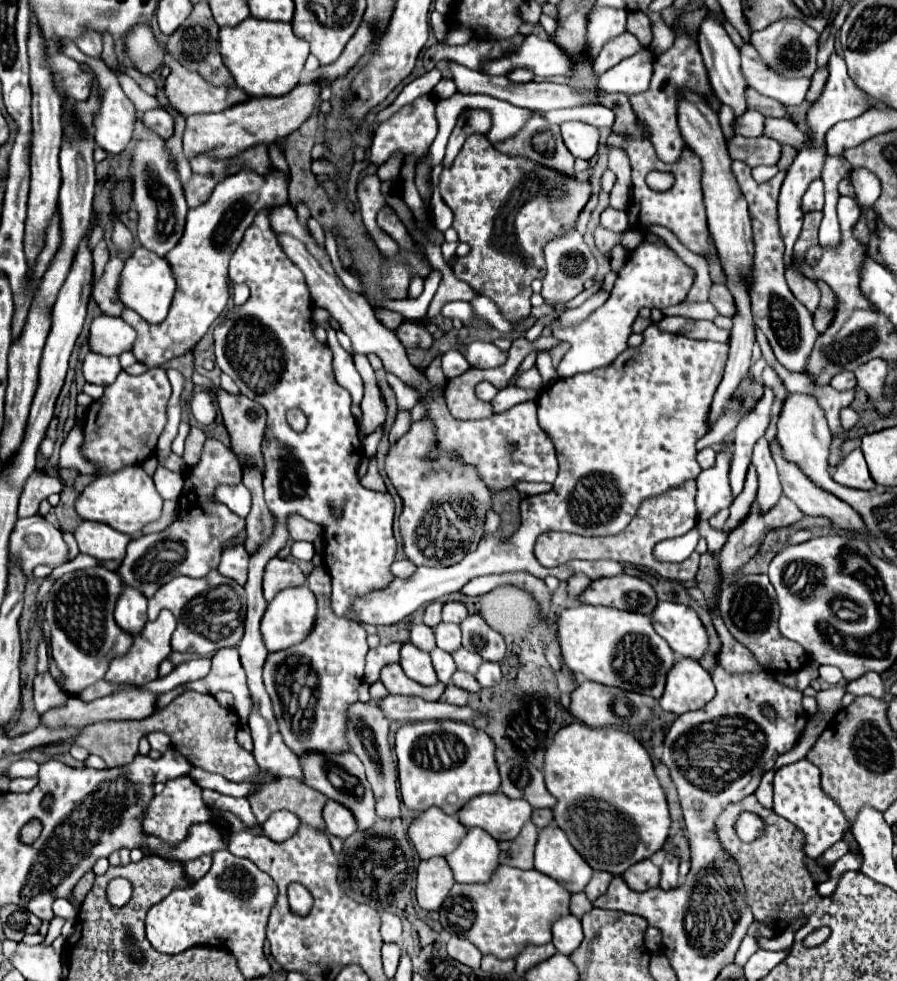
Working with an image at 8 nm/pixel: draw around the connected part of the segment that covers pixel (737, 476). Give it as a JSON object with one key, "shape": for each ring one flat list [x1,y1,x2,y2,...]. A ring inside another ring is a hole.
{"shape":[[766,387,766,393,758,401,758,405,734,429,734,459,732,459,732,467,730,467,730,475,728,475,734,497,738,497,744,487,744,477,746,477,746,469,750,465,752,447,764,435,764,431,770,423,772,401,774,401,774,393,772,393,772,389]]}

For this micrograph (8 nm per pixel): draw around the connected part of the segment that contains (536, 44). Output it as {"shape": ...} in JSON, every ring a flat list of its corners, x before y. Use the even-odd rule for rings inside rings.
{"shape":[[526,35,522,47,500,59,486,59,480,65,482,73,488,75,508,75,508,69,534,69,536,79,544,77,564,77,572,69,572,61,568,53,546,39,538,39,536,35]]}

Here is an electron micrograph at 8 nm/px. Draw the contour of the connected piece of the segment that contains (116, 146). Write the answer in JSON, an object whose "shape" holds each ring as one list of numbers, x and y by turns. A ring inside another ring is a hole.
{"shape":[[74,42,63,43,59,46,50,45,49,49,50,51,54,50,55,52,64,53,78,63,86,63,92,72,95,73,99,83,102,101,100,101,98,113,94,115,94,139,96,139,96,145,100,149,104,149,106,153,110,153,110,155,120,153,130,143,130,139,132,139,132,133,134,133,134,113,136,113,136,109,132,101,123,92,117,75,109,67,106,67,100,61,100,58,88,57,80,52]]}

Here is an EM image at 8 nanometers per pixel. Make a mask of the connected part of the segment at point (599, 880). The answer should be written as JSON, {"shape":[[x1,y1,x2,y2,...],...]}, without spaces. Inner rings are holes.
{"shape":[[604,871,594,873,594,875,592,875,592,879,590,879,590,883,588,883,588,885,586,885,586,889,584,889,584,893,588,895,588,899,590,899,590,901,594,901,596,897,600,897,600,895,608,889,610,879,612,879,612,875,610,875,610,873,604,873]]}

